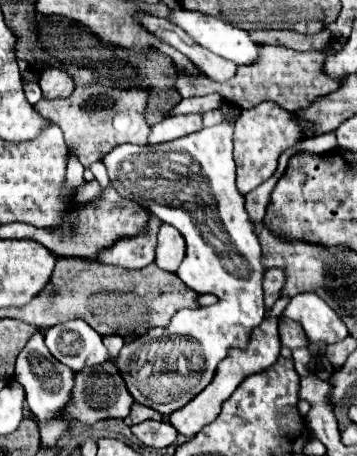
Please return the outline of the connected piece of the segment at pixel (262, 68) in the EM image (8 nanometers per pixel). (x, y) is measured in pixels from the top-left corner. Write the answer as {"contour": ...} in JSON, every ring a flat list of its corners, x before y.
{"contour":[[258,45,260,47,260,57,254,65,248,67,238,67,238,73,234,75,234,79,226,81,226,83,214,83,208,77,184,77,182,73,176,79,176,89,182,97,198,97,198,95,208,95,218,91,222,95,224,101,234,101,234,105,238,105,240,109,252,109,254,105,262,103,262,101,274,101,278,103,282,109,288,111,296,111,296,109,304,109,308,107,314,99,328,95,330,91,340,87,340,79,330,79,326,77,320,67,326,59,326,55,332,51,332,47,324,49,324,51,292,51,280,45]]}

